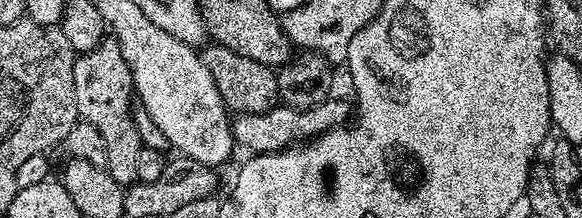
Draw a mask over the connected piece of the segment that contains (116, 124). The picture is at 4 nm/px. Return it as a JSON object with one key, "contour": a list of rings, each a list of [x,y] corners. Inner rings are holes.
{"contour":[[[106,37],[94,49],[77,54],[74,61],[74,101],[77,116],[83,122],[94,125],[94,129],[98,129],[102,137],[104,170],[121,185],[137,182],[138,153],[145,146],[138,137],[138,129],[132,120],[134,106],[132,74],[115,38]]]}

